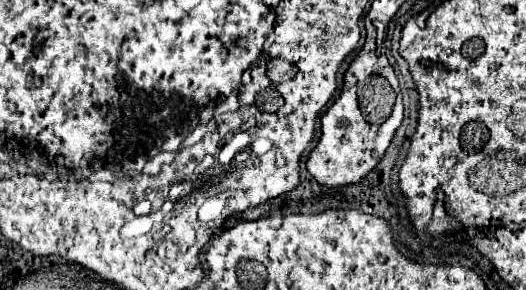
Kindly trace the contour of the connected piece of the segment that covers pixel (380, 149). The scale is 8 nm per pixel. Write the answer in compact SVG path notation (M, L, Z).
M382 67L382 77L392 85L396 91L396 103L392 107L392 113L388 119L380 125L372 125L364 119L358 101L356 101L356 91L358 89L342 89L340 97L334 101L334 105L322 115L322 137L318 145L312 149L306 167L310 175L324 187L338 187L338 185L350 185L358 183L372 167L376 167L388 149L394 131L400 127L402 117L404 117L404 107L402 107L402 93L398 87L398 79L390 67Z

